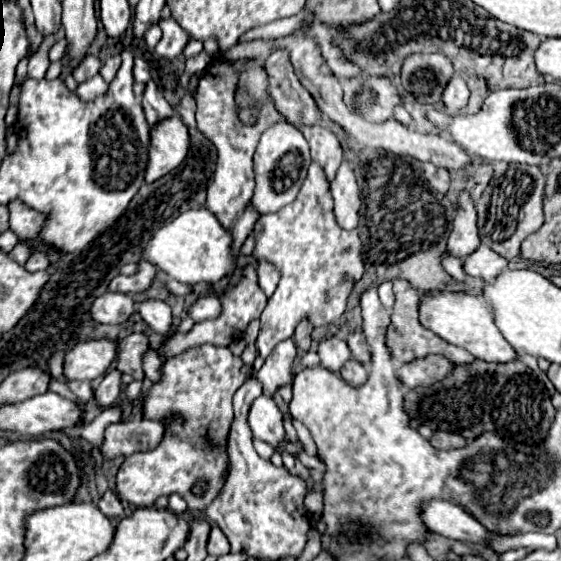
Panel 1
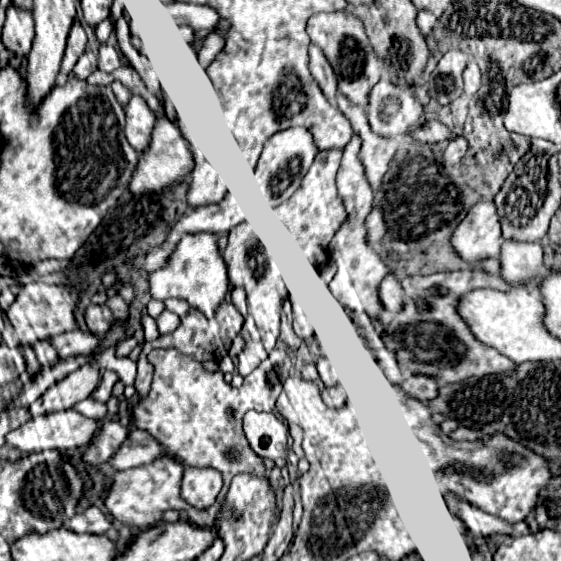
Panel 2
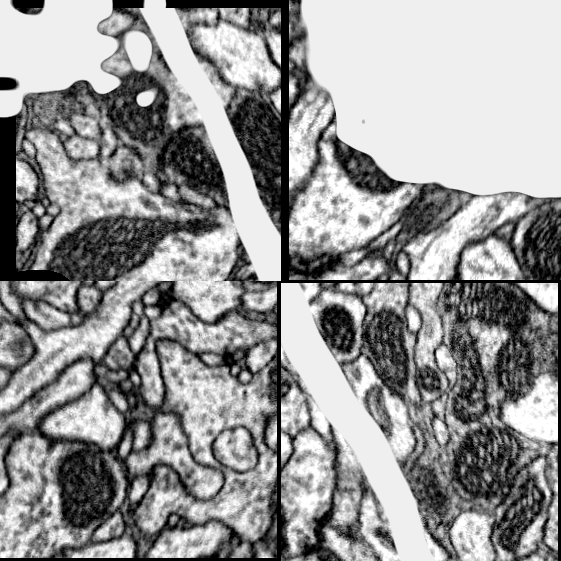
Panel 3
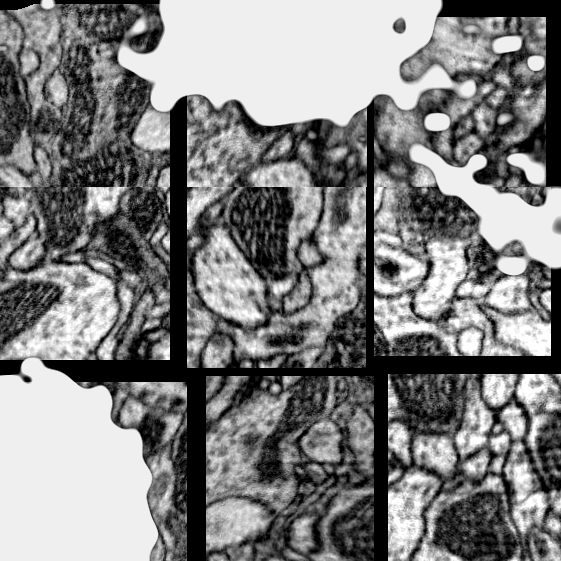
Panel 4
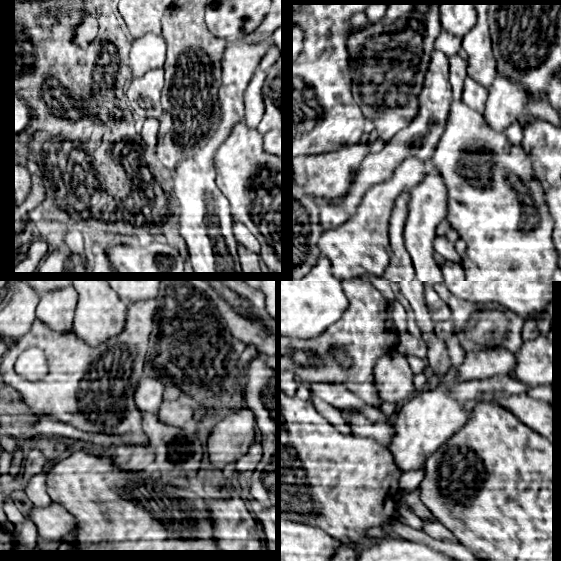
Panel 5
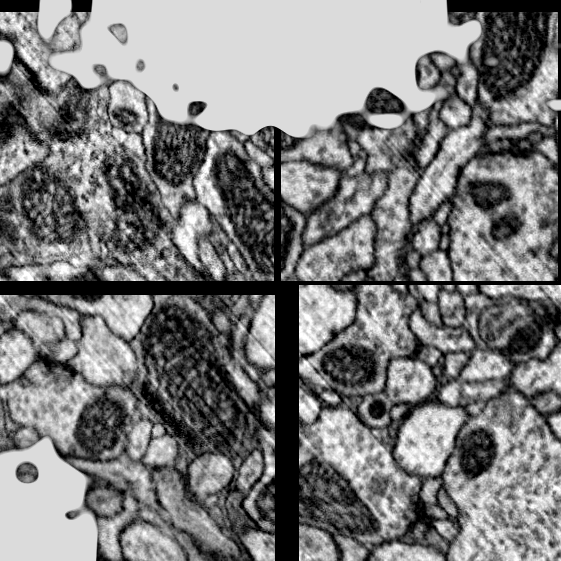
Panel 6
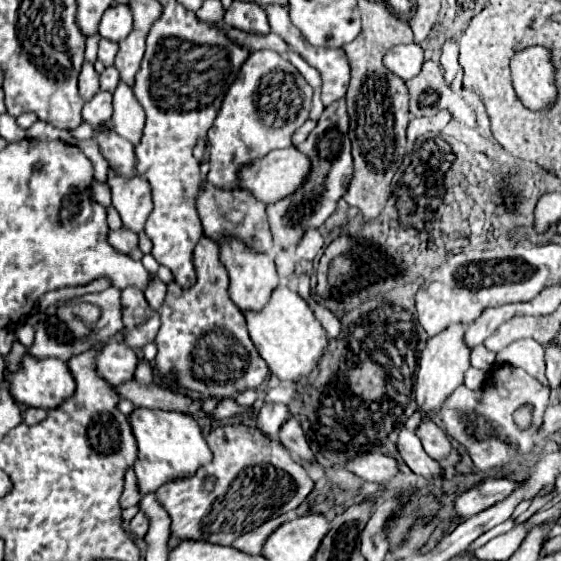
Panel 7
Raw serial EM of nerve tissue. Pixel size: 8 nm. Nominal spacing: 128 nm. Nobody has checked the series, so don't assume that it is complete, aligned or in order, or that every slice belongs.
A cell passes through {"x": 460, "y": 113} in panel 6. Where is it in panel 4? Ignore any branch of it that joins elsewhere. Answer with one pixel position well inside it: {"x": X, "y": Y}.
{"x": 476, "y": 468}

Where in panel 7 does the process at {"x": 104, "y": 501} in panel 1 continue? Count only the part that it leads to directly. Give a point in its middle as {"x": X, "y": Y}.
{"x": 139, "y": 524}

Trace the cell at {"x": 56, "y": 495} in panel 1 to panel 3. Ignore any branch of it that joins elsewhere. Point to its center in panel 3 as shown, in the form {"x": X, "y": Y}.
{"x": 56, "y": 500}

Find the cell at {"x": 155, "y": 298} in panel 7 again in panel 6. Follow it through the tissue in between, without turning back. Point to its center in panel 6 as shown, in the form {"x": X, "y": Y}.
{"x": 430, "y": 312}

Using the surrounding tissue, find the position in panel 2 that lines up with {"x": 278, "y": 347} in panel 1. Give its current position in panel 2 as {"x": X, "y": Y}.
{"x": 256, "y": 360}

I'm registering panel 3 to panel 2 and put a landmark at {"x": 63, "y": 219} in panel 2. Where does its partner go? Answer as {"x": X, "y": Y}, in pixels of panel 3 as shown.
{"x": 361, "y": 206}

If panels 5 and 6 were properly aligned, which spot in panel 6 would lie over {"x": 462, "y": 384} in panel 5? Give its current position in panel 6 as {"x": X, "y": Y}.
{"x": 486, "y": 384}

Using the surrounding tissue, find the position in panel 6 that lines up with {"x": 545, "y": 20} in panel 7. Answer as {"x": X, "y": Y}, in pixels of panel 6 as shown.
{"x": 8, "y": 32}

